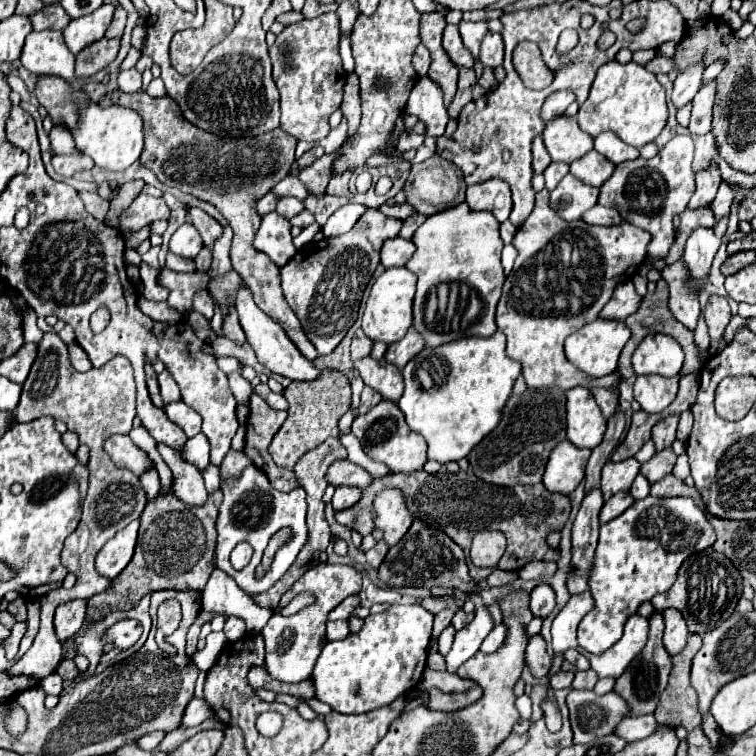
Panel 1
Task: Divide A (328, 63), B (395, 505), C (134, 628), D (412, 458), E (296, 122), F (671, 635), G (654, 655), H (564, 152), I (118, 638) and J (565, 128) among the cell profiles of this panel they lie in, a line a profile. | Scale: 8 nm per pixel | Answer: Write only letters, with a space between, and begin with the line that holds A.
A E
B
C I
D
F
G
H J

